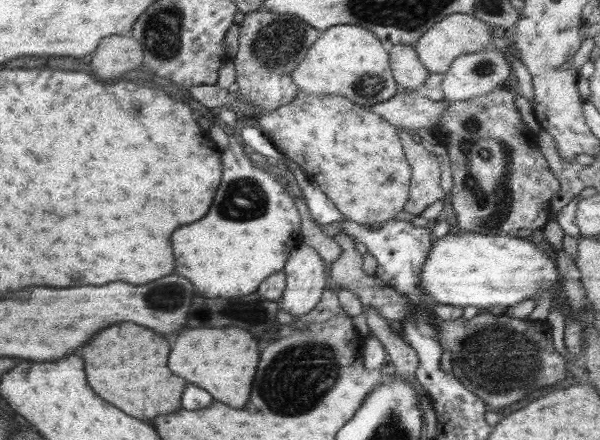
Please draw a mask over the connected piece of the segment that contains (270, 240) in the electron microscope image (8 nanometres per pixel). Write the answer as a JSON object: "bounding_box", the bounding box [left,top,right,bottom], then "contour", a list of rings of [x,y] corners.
{"bounding_box":[174,133,303,297],"contour":[[[233,133],[229,146],[222,153],[222,183],[216,191],[214,205],[204,219],[184,225],[174,231],[174,259],[178,275],[192,281],[196,293],[202,297],[242,297],[258,289],[269,275],[283,271],[292,250],[303,242],[300,214],[293,197],[279,181],[248,158],[248,150]]]}

